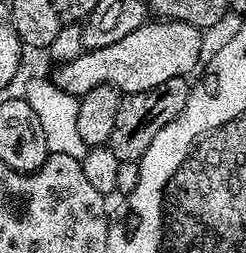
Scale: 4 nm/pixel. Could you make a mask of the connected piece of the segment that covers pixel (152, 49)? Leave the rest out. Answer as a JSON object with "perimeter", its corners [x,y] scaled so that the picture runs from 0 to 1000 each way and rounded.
{"perimeter":[[[650,71],[630,87],[638,95],[585,91],[561,119],[512,134],[512,150],[463,166],[463,182],[366,190],[346,198],[317,229],[256,241],[232,265],[244,273],[232,277],[228,300],[220,296],[220,328],[313,387],[419,332],[443,332],[451,348],[476,348],[496,372],[533,372],[577,356],[626,356],[626,340],[659,340],[659,324],[691,324],[691,308],[760,304],[764,285],[789,281],[797,265],[809,273],[817,265],[813,217],[829,206],[833,130],[736,79]]]}

